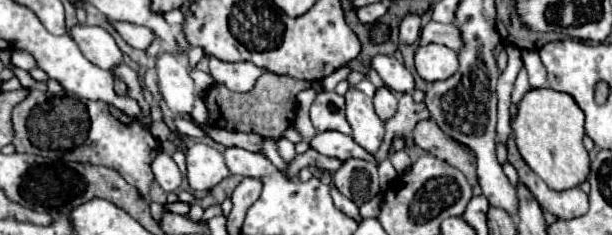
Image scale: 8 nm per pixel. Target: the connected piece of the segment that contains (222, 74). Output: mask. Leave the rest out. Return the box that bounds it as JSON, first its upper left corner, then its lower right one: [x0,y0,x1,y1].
[209,56,263,92]

